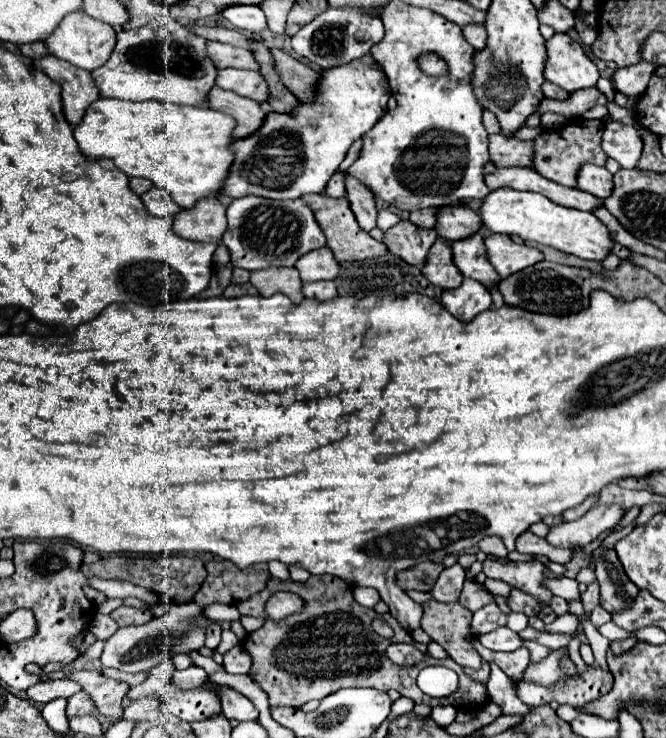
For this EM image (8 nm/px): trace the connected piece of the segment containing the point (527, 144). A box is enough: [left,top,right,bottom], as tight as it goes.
[489,134,531,168]

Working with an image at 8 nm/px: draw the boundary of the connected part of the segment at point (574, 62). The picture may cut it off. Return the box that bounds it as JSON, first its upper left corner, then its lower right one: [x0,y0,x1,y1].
[545,34,597,92]

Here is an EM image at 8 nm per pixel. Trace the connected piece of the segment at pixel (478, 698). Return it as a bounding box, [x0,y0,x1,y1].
[437,658,487,708]

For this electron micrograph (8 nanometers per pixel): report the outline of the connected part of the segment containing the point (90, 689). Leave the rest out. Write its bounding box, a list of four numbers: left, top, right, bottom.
[71,670,129,720]

